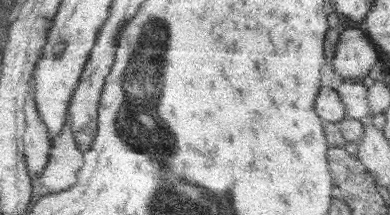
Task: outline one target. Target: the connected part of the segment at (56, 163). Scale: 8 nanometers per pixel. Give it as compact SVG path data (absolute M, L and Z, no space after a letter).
M71 118L68 122L72 129L65 130L57 137L49 164L40 177L45 191L51 193L63 192L77 185L80 170L86 165L84 152L80 149L73 130L74 122Z

